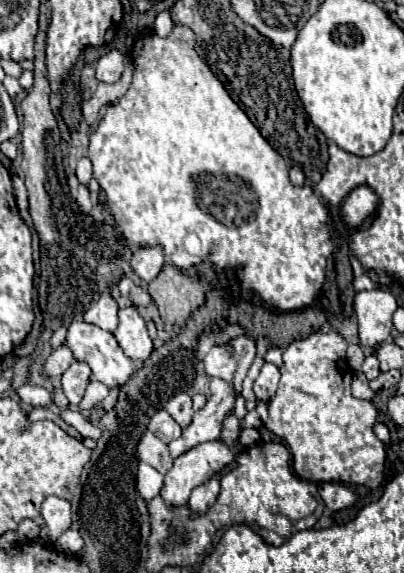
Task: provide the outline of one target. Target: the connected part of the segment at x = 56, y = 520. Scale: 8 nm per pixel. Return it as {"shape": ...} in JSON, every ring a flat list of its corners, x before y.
{"shape":[[48,496,42,504,42,534,46,542,54,542,64,530,70,528,70,502,62,500,58,496]]}

